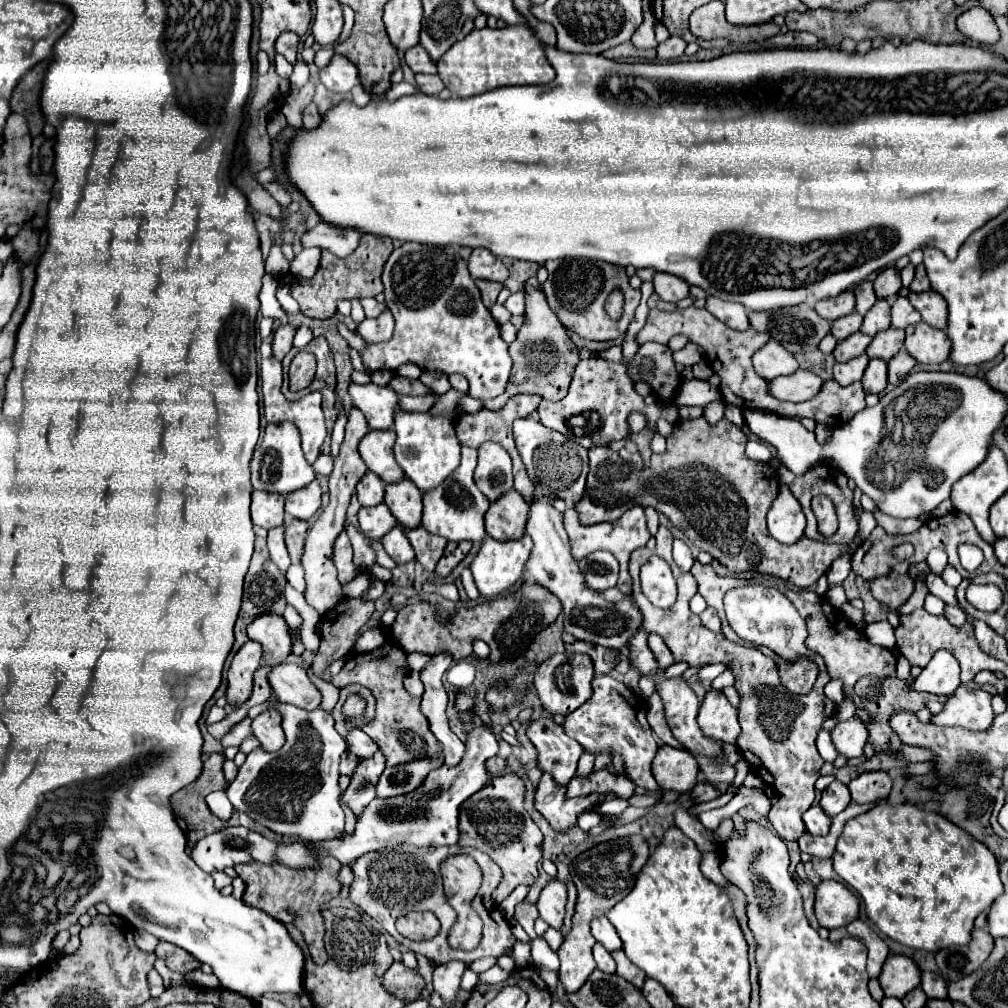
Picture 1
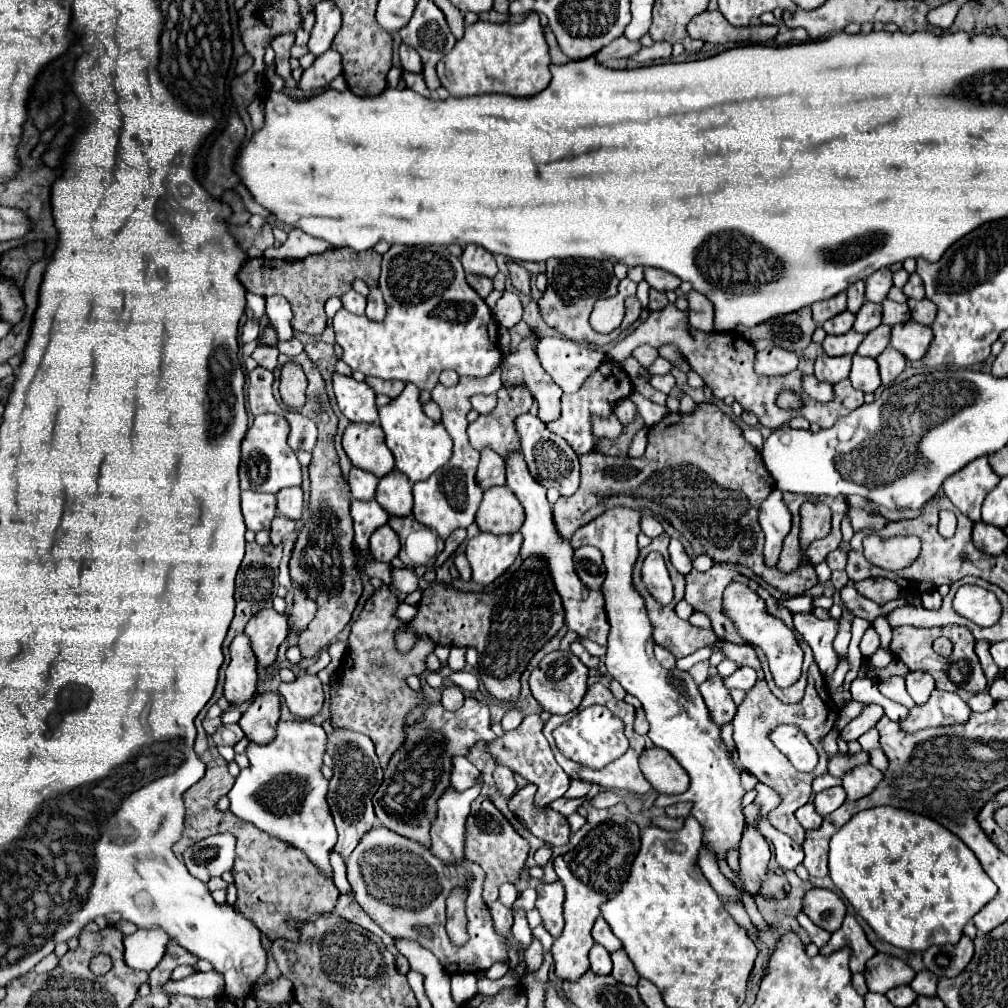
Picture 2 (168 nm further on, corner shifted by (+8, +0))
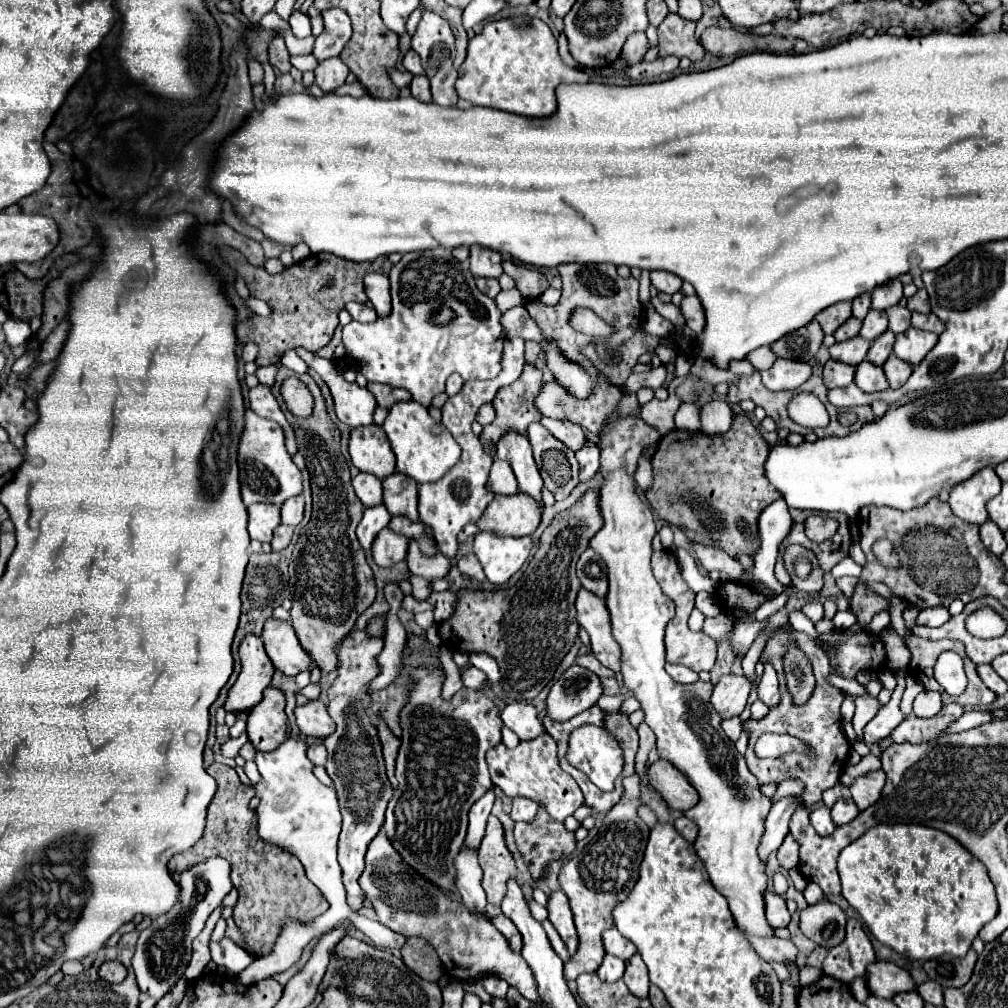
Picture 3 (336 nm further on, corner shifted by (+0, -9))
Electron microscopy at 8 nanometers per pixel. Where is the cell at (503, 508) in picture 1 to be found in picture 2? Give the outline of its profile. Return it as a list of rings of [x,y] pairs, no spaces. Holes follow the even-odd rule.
[[[504,486],[484,492],[480,508],[476,512],[476,524],[482,532],[490,534],[514,534],[524,522],[524,508],[518,498]]]

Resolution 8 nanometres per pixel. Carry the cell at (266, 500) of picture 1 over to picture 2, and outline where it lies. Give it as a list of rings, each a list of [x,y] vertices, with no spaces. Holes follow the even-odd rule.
[[[252,490],[242,492],[242,514],[248,530],[270,530],[270,524],[276,516],[276,496],[258,494]]]

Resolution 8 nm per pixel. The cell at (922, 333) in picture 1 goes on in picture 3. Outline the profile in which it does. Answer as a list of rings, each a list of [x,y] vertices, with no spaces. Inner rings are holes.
[[[910,327],[908,331],[896,335],[894,343],[894,355],[910,365],[918,365],[926,353],[938,343],[938,335],[930,331],[920,331]]]

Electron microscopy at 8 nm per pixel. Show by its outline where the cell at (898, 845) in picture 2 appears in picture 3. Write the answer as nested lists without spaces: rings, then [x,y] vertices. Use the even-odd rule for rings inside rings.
[[[876,825],[852,841],[838,859],[844,899],[860,913],[870,933],[886,947],[910,957],[928,961],[942,955],[964,957],[978,931],[998,913],[998,899],[986,867],[974,859],[956,839],[944,831],[924,825]]]

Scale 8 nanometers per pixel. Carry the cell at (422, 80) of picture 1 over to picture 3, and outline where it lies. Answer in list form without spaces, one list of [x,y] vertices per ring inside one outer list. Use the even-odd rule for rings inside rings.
[[[416,75],[412,77],[410,81],[410,91],[412,91],[412,97],[424,101],[424,103],[430,103],[432,101],[432,95],[430,95],[430,83],[424,75]]]

